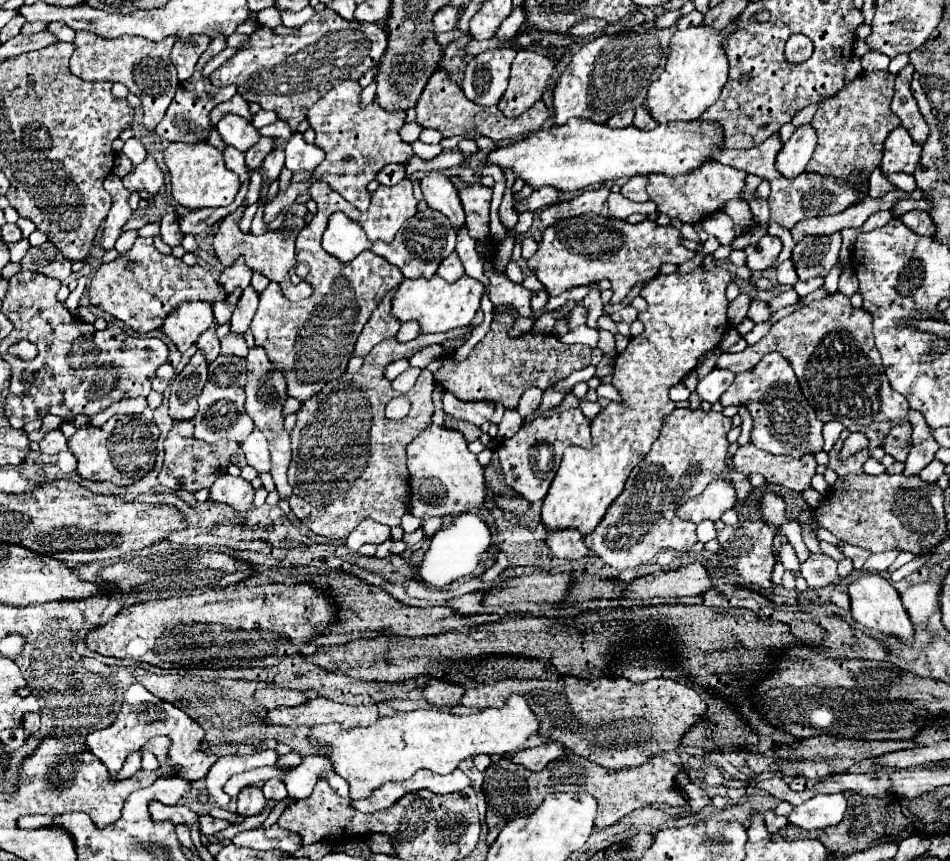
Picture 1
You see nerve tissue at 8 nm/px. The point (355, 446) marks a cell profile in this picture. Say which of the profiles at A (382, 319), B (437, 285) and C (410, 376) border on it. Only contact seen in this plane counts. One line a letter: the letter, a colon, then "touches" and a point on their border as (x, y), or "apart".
A: touches (377, 343)
B: touches (434, 332)
C: touches (414, 383)

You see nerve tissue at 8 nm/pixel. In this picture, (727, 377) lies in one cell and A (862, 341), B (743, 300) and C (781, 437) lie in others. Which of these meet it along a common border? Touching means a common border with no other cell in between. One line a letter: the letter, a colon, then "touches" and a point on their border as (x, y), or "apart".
A: touches (726, 369)
B: apart
C: touches (727, 387)

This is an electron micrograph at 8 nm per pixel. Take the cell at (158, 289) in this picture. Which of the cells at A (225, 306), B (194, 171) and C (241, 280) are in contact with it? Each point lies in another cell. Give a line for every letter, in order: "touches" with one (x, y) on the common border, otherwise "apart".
A: touches (219, 300)
B: apart
C: touches (223, 288)

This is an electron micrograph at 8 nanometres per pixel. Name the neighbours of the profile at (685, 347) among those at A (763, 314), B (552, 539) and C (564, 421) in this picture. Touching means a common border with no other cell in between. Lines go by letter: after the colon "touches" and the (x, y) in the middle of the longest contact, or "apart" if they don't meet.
A: apart
B: touches (566, 528)
C: touches (563, 453)

